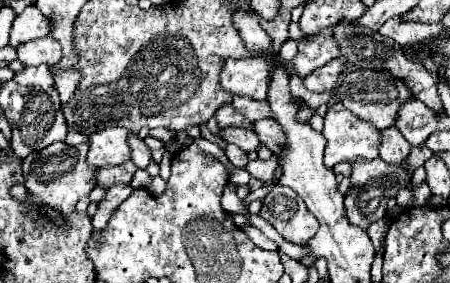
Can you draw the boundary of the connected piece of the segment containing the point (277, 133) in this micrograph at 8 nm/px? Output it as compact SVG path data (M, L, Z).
M274 118L256 120L256 122L254 122L254 132L258 134L258 138L260 138L274 154L278 154L278 146L282 146L282 128L278 126L278 122L276 122Z

